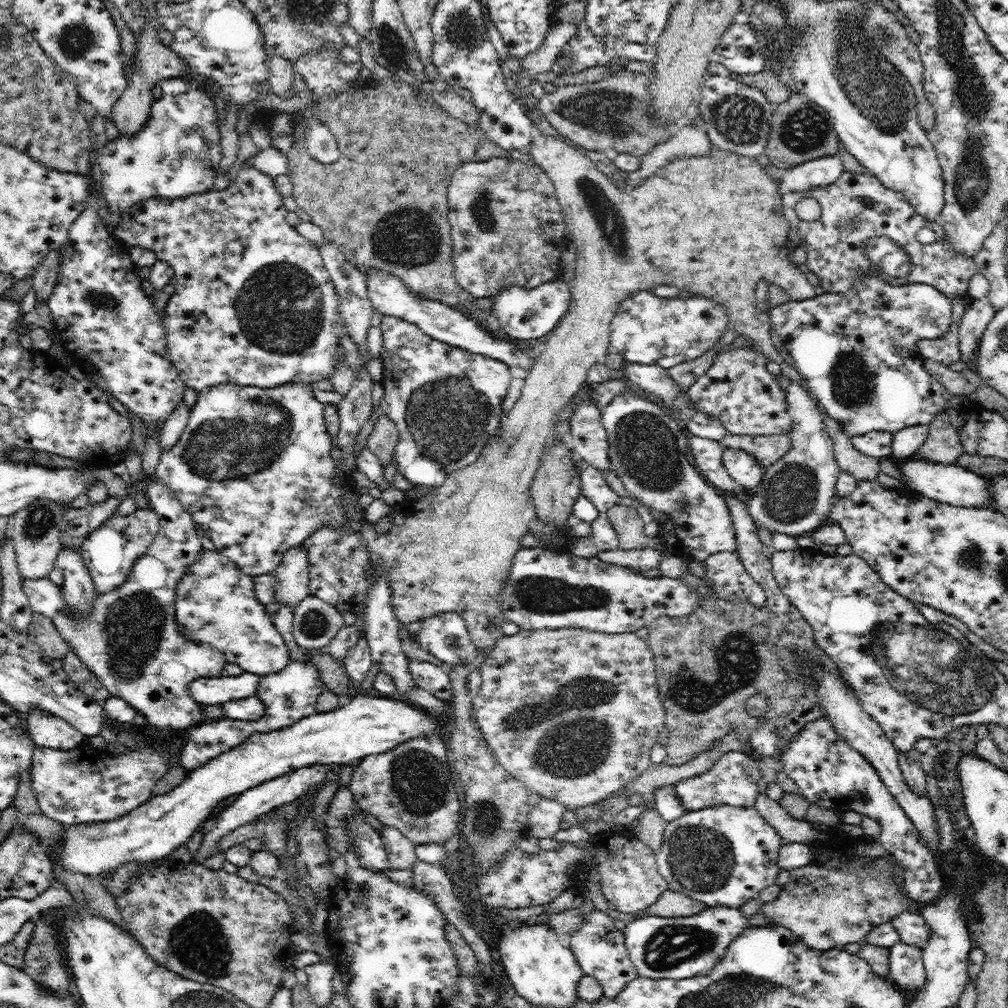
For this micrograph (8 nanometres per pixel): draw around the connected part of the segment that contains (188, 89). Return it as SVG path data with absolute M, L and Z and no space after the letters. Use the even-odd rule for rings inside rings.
M182 77L168 78L158 86L162 88L162 97L152 103L148 122L138 133L129 137L120 135L103 145L96 145L95 158L102 172L102 199L105 200L109 212L118 212L118 216L135 209L139 202L149 198L171 201L214 189L214 175L222 158L220 127L214 101L203 92L200 85L194 87Z

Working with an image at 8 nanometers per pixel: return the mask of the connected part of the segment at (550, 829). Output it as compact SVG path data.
M540 798L538 804L528 814L528 836L534 839L552 839L559 831L564 813L570 810L564 805L546 798Z

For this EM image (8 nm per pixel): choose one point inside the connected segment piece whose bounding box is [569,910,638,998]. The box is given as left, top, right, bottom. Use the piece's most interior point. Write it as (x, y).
(599, 947)

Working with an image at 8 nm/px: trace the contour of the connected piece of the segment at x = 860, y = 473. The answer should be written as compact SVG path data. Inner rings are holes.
M817 402L817 406L823 415L824 426L832 437L834 458L840 470L851 474L857 481L876 479L881 472L879 458L862 454L856 450L850 437L844 434L841 426L820 407L820 402Z

